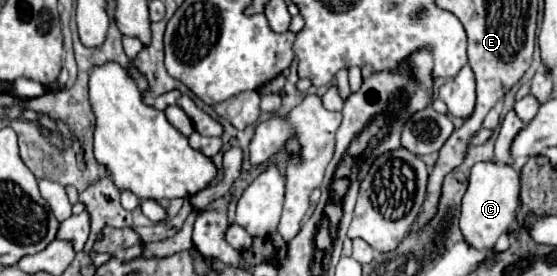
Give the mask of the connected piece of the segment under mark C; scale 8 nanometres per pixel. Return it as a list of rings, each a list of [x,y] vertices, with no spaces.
[[[476,163],[472,167],[470,185],[462,199],[460,229],[468,245],[474,249],[494,249],[502,233],[510,233],[516,225],[516,211],[520,207],[520,175],[510,165]]]

